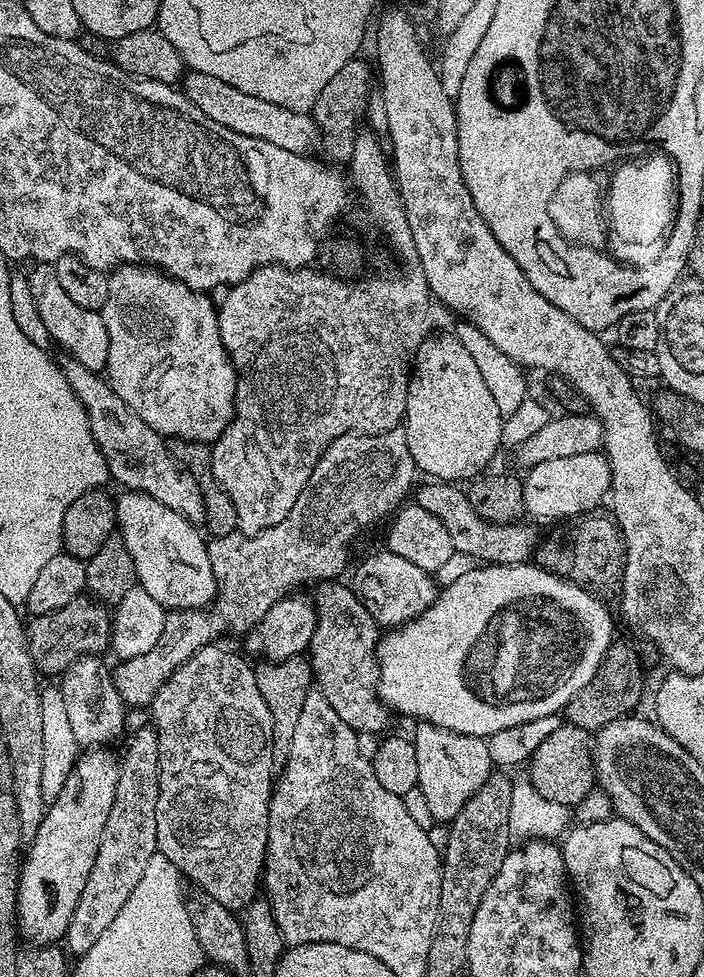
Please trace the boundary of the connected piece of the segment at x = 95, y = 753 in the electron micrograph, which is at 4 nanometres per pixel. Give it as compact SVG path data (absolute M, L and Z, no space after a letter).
M97 746L91 750L85 751L83 755L77 759L76 764L72 768L70 778L66 778L66 786L62 786L62 791L58 793L58 798L54 798L47 805L44 817L42 818L42 826L38 826L38 834L34 834L34 838L27 845L26 855L23 857L20 866L20 884L16 888L16 926L21 937L24 936L36 946L52 946L57 942L63 941L66 930L70 926L70 918L74 914L74 906L78 906L78 898L82 898L82 886L86 886L86 878L90 878L90 870L94 870L94 858L98 858L98 846L102 842L102 830L106 826L106 818L110 814L110 806L114 806L114 790L118 782L118 774L120 766L117 757L111 756L110 753L104 752L103 747Z

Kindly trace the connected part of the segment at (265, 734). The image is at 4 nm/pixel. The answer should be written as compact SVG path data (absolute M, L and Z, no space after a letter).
M219 643L207 644L198 650L186 663L178 666L174 674L158 690L150 705L152 711L151 723L156 729L158 746L160 747L160 793L158 794L158 838L156 846L159 855L166 857L177 872L188 876L194 883L200 884L200 890L211 897L214 902L226 906L234 913L247 909L253 900L257 899L258 889L262 884L264 871L264 856L268 853L268 811L272 801L274 787L274 772L277 767L274 762L274 726L270 718L270 709L266 707L266 698L262 698L262 690L258 690L256 669L247 664L236 652L227 652L220 648Z

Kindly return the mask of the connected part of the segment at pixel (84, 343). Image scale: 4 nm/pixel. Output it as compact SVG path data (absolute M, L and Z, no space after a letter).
M40 262L35 265L33 272L27 273L30 282L30 294L34 294L34 303L38 305L38 314L42 314L42 322L46 322L46 330L52 335L57 345L68 351L67 355L73 360L82 362L86 370L103 373L108 367L110 358L110 334L106 330L106 322L100 312L86 310L78 306L78 302L62 290L58 282L55 263Z

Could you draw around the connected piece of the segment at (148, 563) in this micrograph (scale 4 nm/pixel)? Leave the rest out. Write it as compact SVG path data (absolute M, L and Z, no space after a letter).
M133 490L121 491L121 496L115 497L116 522L119 535L124 541L126 550L130 550L130 558L134 558L134 570L139 587L154 598L166 610L177 608L207 609L216 599L216 579L210 566L210 554L205 537L200 537L201 529L191 524L178 510L170 510L170 506L162 506L158 498L150 498L150 494Z

